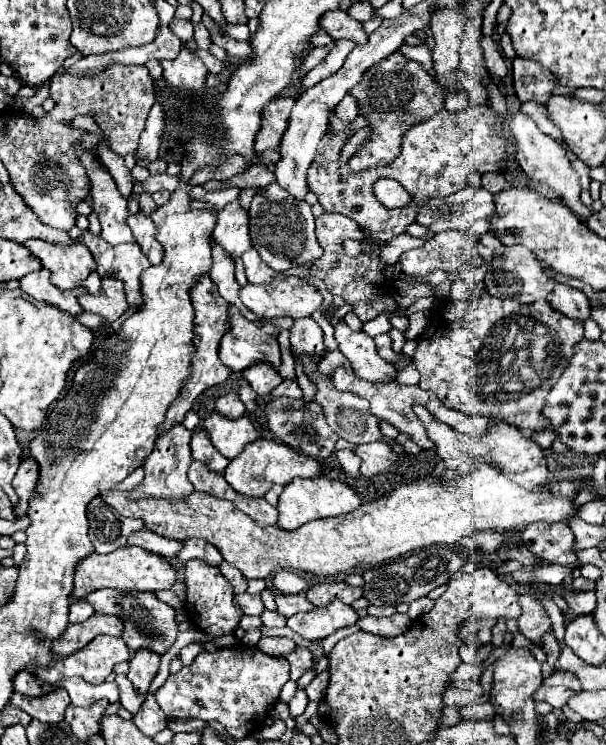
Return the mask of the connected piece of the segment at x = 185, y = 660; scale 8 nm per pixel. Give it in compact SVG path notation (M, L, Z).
M192 643L180 651L179 659L181 659L184 666L187 666L192 663L193 659L199 654L203 652L203 644L202 643Z

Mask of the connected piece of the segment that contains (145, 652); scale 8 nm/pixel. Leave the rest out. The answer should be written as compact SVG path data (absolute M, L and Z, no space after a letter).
M137 649L135 651L135 655L129 661L127 679L133 683L137 693L145 695L149 691L149 685L151 685L153 677L157 675L159 661L161 661L159 653L151 653L149 649Z

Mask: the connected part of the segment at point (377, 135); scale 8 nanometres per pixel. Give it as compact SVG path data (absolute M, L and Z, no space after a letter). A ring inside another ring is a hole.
M399 51L379 61L379 65L371 65L367 73L363 73L361 81L349 93L355 97L359 115L367 117L367 127L371 129L369 141L361 143L355 155L349 157L349 169L355 173L367 171L371 167L389 167L401 153L401 139L403 133L443 109L445 89L431 77L421 63L407 59Z

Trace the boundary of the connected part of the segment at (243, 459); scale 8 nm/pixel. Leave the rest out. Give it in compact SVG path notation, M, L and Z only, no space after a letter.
M261 439L261 441L251 441L239 457L235 457L225 471L227 483L241 495L247 497L263 497L275 483L277 485L287 485L295 477L319 477L321 475L321 463L315 461L313 457L307 457L303 453L297 453L295 449L289 449L283 443L277 443L273 439Z

